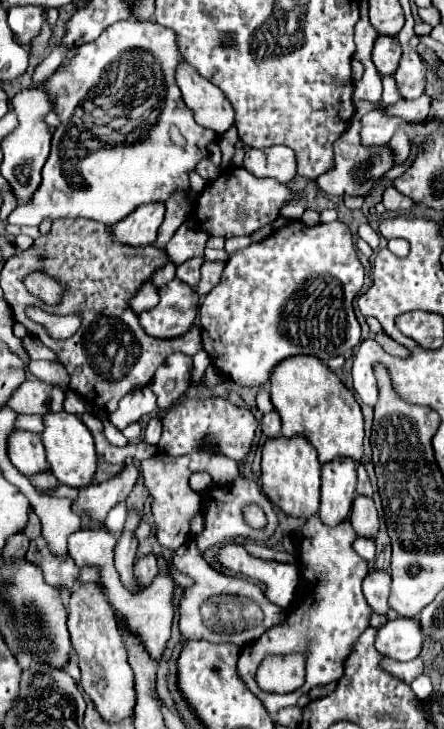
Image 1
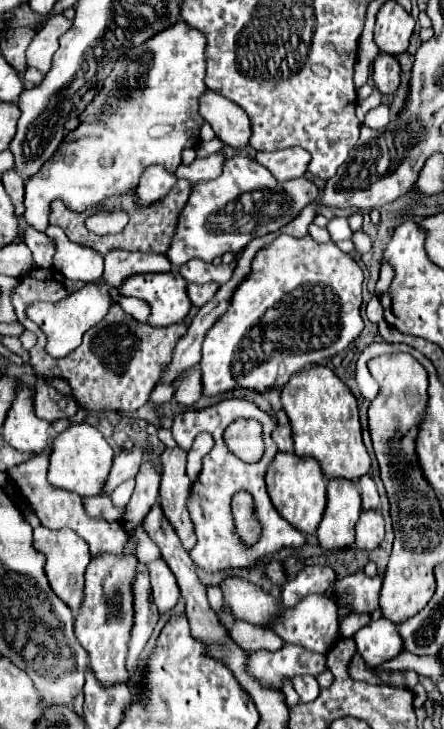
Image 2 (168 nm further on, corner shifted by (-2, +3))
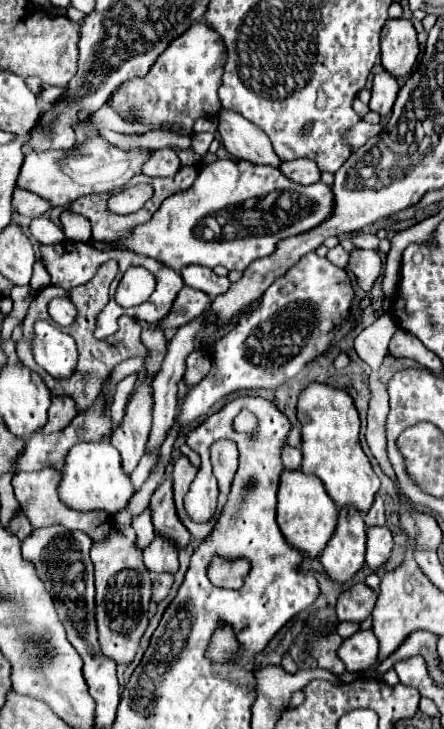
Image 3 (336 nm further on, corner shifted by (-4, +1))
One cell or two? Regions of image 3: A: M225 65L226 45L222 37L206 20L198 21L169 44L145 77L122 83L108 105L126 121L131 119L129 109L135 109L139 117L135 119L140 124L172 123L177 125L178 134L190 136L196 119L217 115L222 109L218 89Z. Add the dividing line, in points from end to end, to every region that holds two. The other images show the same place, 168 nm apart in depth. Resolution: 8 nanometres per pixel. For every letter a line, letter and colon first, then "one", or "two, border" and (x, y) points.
A: one

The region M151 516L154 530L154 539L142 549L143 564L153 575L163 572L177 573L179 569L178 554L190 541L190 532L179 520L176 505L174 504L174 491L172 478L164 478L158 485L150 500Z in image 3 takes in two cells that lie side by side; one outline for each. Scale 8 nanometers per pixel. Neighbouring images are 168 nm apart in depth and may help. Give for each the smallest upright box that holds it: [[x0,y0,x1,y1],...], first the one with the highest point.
[[150,478,190,548],[142,532,179,575]]

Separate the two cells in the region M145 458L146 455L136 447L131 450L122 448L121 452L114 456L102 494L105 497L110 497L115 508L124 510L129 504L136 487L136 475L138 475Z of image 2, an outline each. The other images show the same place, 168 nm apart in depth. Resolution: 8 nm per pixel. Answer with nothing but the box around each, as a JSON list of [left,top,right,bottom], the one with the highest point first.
[[102,447,146,497],[110,478,136,510]]

